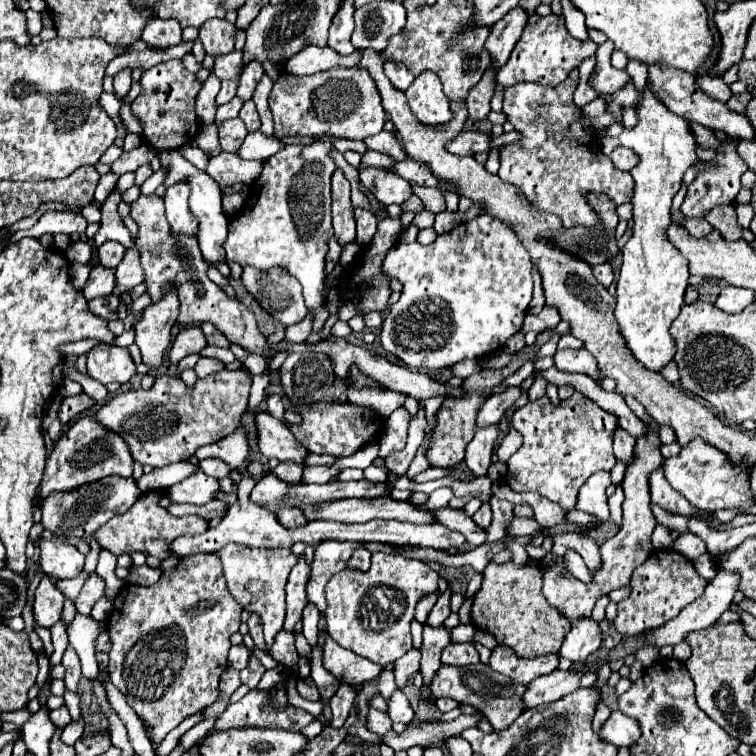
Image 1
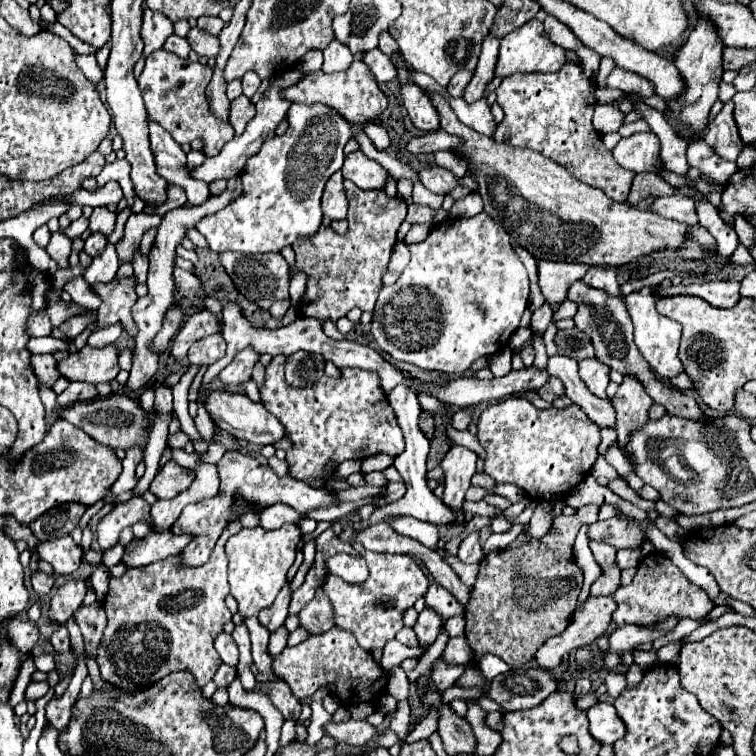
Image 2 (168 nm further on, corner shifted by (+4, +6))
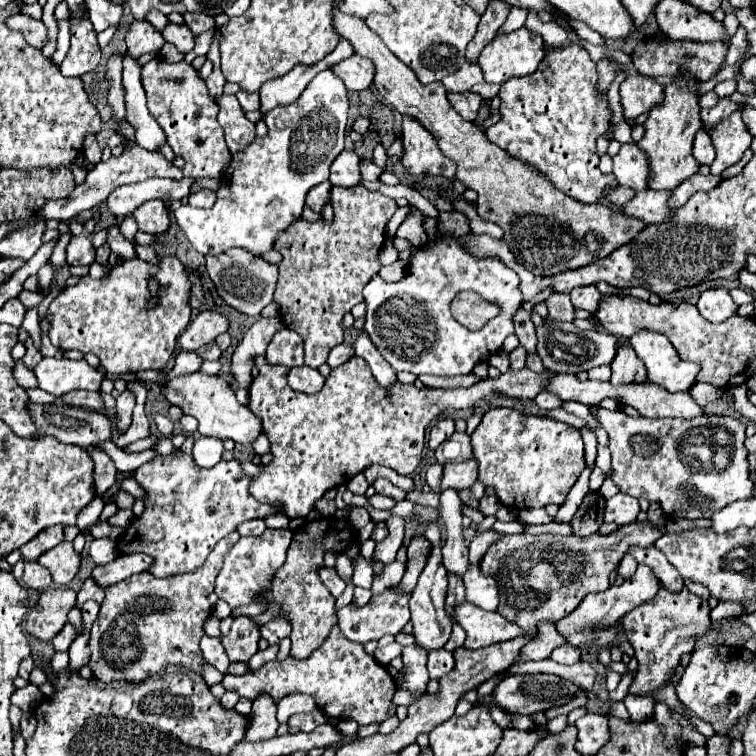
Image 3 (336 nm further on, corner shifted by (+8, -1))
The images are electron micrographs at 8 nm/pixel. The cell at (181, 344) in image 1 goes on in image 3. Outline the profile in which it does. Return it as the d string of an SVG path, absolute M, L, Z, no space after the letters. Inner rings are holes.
M200 311L198 317L180 335L180 347L184 351L196 351L202 345L214 341L228 331L228 319L218 311Z

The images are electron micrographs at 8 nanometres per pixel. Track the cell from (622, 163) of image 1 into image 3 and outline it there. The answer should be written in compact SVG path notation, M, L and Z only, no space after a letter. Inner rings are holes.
M636 143L622 145L620 153L614 157L612 173L616 181L624 187L630 187L634 191L648 189L648 177L650 177L648 159Z

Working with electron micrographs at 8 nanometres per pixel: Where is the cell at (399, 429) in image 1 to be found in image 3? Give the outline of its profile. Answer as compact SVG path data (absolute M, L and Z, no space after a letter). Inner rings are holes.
M358 473L356 477L352 477L352 479L346 483L346 489L352 491L354 495L364 495L366 489L368 489L368 481L366 481L364 473Z

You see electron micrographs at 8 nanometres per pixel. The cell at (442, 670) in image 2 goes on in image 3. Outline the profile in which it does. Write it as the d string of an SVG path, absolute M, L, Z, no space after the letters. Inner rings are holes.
M438 649L438 651L428 651L428 673L430 679L440 679L442 675L450 673L454 669L454 657L452 653Z

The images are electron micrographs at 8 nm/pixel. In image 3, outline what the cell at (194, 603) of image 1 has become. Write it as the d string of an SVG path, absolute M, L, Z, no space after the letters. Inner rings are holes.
M234 531L226 539L218 541L218 545L210 551L206 563L194 573L156 579L144 571L104 589L106 599L100 607L90 635L90 667L94 677L104 683L136 683L144 681L150 675L148 669L164 669L166 665L178 665L182 669L202 673L202 653L198 643L204 637L202 625L212 611L208 595L214 591L214 581L222 569L226 551L238 539L240 535Z

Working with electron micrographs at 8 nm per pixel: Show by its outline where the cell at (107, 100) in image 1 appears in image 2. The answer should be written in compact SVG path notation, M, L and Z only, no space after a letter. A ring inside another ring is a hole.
M88 54L88 56L76 56L76 64L80 66L80 70L84 72L84 76L94 86L98 86L102 82L102 70L96 64L96 56L92 56L92 54Z

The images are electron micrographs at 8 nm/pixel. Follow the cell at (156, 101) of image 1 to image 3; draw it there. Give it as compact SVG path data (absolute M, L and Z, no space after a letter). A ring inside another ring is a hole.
M152 59L142 67L142 85L148 97L148 109L166 133L166 143L172 147L176 155L180 155L186 161L182 169L184 177L222 177L226 167L230 165L232 155L224 143L224 131L216 121L218 105L214 99L210 99L206 83L196 75L196 69L186 61L168 63L164 59Z

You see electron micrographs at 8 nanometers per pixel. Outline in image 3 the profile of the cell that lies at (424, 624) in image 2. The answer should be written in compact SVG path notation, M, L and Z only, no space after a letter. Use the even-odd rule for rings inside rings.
M408 645L402 651L402 661L404 661L404 669L400 671L402 689L410 691L412 699L418 699L422 693L426 693L426 683L430 679L426 671L426 649L418 645Z

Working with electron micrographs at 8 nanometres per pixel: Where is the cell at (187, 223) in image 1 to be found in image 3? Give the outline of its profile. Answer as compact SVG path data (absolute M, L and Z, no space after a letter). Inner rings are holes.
M124 391L118 399L116 399L116 421L114 427L118 429L118 433L126 433L126 429L132 423L132 409L134 409L134 393L132 391Z

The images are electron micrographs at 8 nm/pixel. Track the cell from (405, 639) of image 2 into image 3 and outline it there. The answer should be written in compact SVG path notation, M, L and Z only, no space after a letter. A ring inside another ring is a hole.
M394 641L394 643L390 643L390 645L386 645L386 647L376 647L374 649L374 659L380 663L380 665L388 665L394 657L398 657L402 653L402 647Z

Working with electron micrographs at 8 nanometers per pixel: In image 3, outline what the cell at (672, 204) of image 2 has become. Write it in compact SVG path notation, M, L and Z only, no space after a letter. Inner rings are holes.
M640 191L634 199L630 199L630 203L626 203L622 213L644 223L666 221L666 217L672 213L672 209L668 207L668 197L670 191Z

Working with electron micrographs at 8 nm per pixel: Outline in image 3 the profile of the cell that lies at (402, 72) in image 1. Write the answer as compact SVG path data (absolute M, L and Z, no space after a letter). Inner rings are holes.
M358 55L342 59L340 63L332 65L330 71L334 71L346 83L348 91L364 91L372 85L374 79L374 65Z

